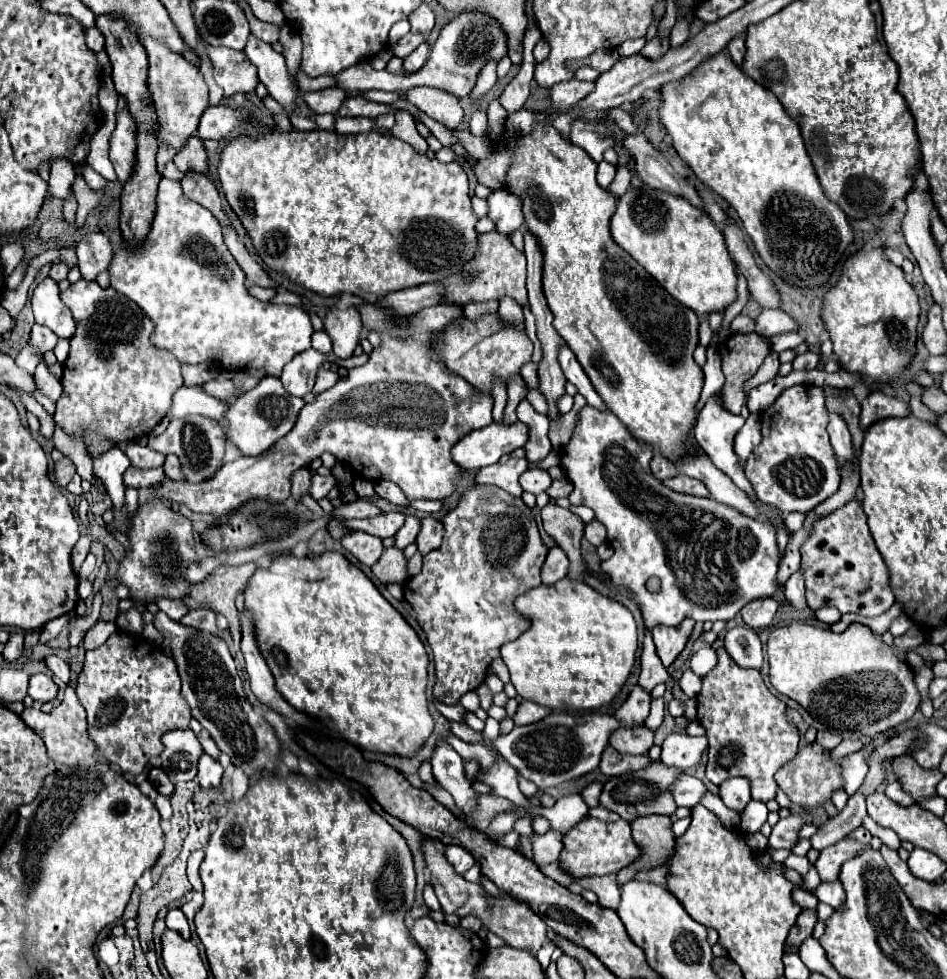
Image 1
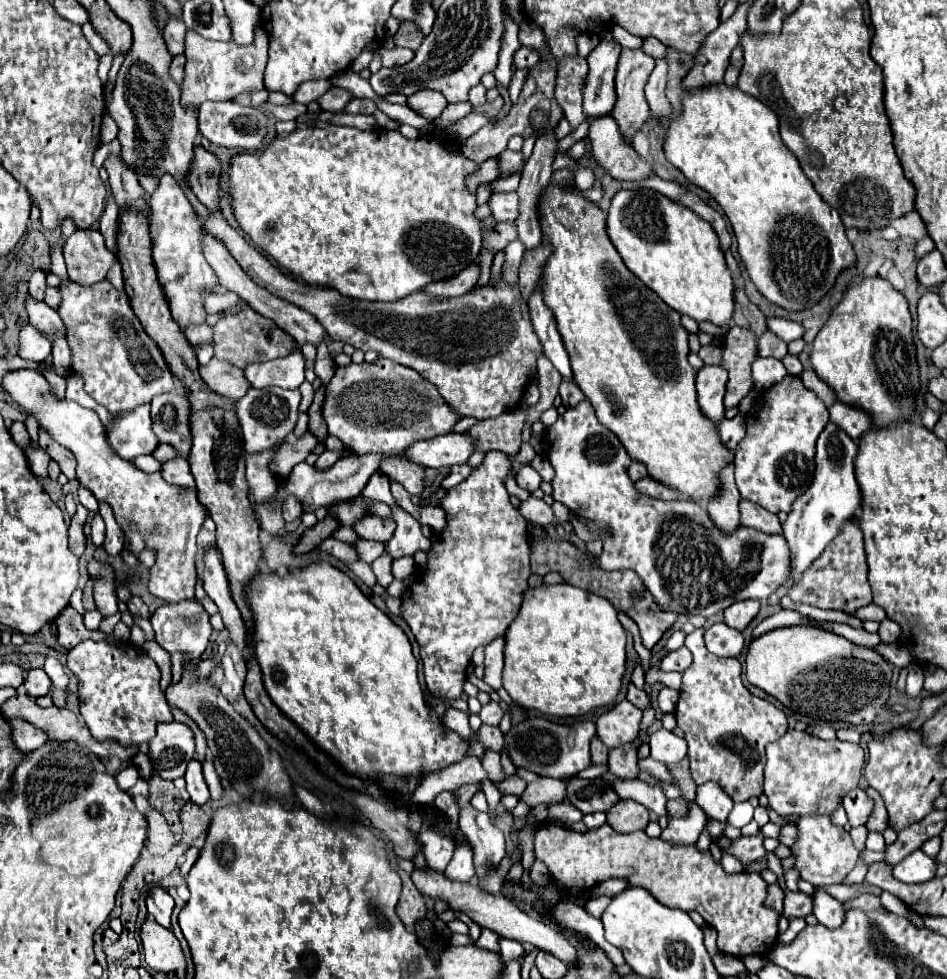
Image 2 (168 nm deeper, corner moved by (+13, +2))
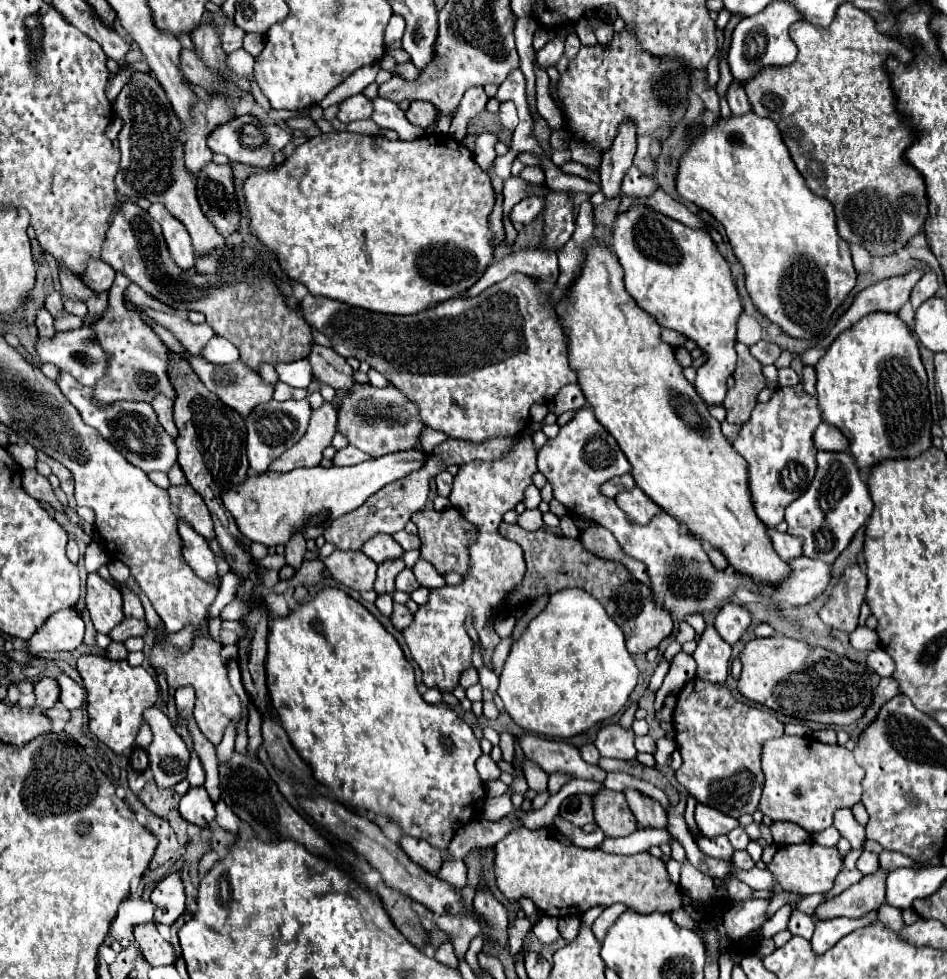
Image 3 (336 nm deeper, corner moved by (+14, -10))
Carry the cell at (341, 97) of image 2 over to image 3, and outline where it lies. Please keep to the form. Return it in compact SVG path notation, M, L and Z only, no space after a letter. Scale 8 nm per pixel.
M358 93L358 95L352 95L340 103L338 119L342 123L352 123L358 119L370 119L372 113L374 113L372 99L368 99L364 93Z

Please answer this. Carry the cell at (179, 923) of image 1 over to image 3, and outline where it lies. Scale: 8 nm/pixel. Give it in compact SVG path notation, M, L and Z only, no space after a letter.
M178 871L166 875L152 891L152 903L156 903L154 921L172 925L186 911L186 893L184 883Z

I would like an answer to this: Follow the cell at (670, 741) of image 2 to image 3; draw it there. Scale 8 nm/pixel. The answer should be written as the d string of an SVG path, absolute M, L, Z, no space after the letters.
M636 735L634 745L636 745L638 751L646 751L646 753L654 753L656 751L656 743L654 743L654 739L650 735L644 735L644 737Z

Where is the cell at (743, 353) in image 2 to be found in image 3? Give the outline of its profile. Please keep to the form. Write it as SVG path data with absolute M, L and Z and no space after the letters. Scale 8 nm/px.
M736 343L738 351L738 367L734 373L736 385L726 393L724 407L728 411L728 423L746 423L756 405L758 393L766 387L766 377L762 373L760 361L750 355L750 349L742 343Z

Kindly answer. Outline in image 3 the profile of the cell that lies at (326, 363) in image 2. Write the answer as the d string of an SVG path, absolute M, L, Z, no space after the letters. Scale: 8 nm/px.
M326 403L312 413L306 435L292 445L280 459L272 463L272 471L292 471L296 467L316 467L322 461L322 451L332 443L336 433L336 409Z

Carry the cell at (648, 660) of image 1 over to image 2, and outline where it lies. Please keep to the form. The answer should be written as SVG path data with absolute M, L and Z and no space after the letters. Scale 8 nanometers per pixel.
M629 683L629 687L627 687L627 699L633 703L633 705L637 705L639 709L645 709L645 705L647 705L647 693L643 691L643 689L637 689L633 683Z

